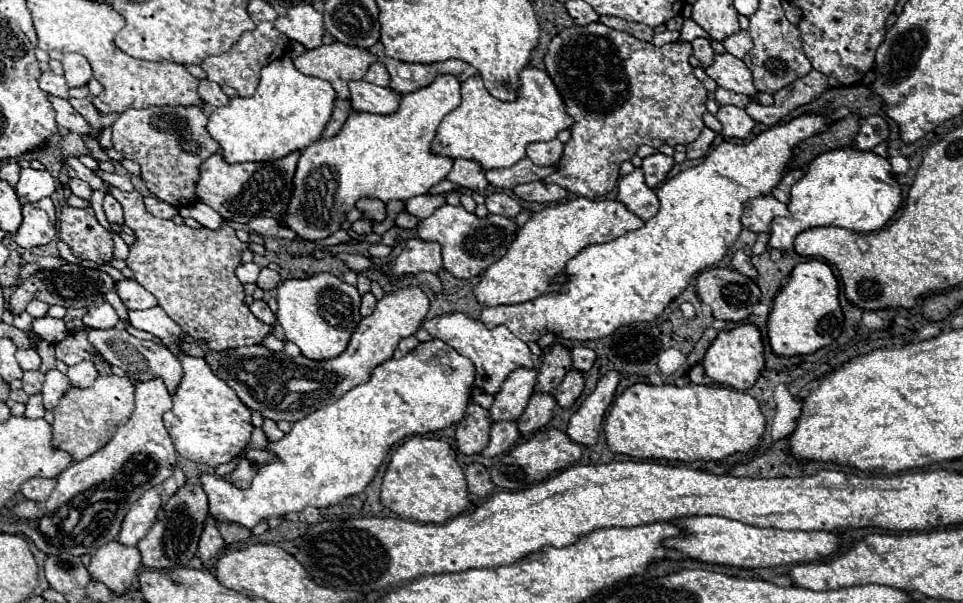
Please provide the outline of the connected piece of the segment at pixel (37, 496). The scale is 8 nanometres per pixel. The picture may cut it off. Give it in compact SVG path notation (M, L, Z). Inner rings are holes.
M32 477L32 479L28 479L28 481L22 485L20 493L22 493L26 499L30 499L30 501L46 501L46 499L50 497L54 485L56 485L56 479Z

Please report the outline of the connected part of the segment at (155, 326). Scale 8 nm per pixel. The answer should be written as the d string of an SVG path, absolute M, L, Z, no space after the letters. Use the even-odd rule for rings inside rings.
M152 307L144 311L130 311L128 319L136 329L142 329L154 337L158 337L174 355L186 355L182 351L182 343L204 343L200 339L188 337L166 313L162 307Z

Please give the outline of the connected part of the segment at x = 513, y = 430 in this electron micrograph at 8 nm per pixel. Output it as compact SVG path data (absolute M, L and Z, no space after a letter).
M500 421L494 423L490 429L490 443L486 445L486 449L482 451L484 457L496 457L506 453L516 441L520 439L518 433L518 425L516 421Z

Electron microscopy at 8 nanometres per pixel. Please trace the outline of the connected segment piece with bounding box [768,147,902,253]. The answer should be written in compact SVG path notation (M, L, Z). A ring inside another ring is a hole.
M846 147L818 155L810 163L804 177L792 185L788 201L790 217L776 217L772 221L768 247L782 253L792 251L798 233L824 225L836 225L858 233L872 233L882 229L896 213L902 199L896 177L890 177L888 173L888 159L878 157L872 151L862 153Z

